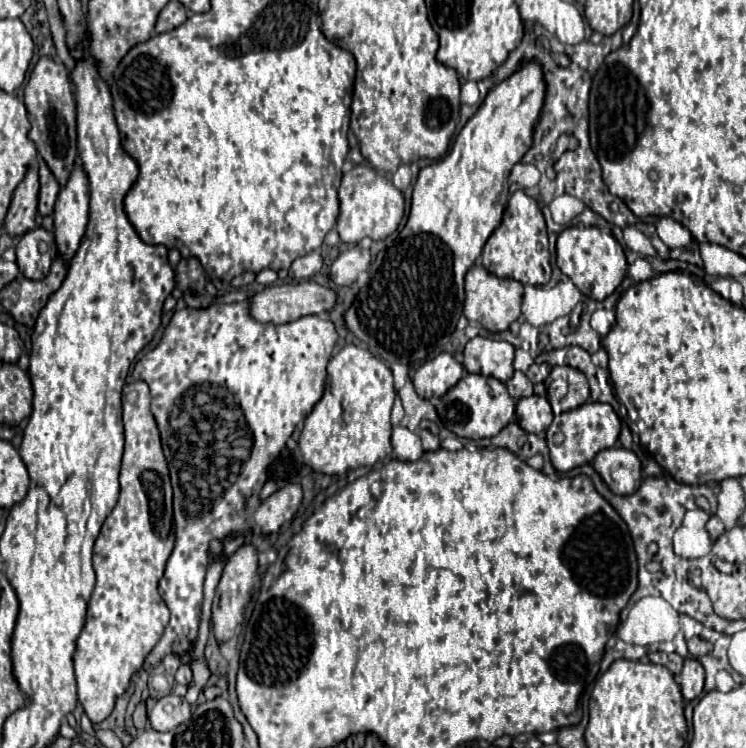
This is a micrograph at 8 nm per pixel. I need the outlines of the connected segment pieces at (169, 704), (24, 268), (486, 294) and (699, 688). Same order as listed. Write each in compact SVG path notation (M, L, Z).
M169 694L157 700L155 708L149 712L149 722L153 726L153 730L159 732L167 732L175 726L179 726L181 722L185 722L191 716L189 712L189 704L185 698Z
M39 226L23 234L19 244L15 246L17 266L21 274L29 280L43 280L51 266L51 250L53 250L53 236L45 228Z
M473 266L465 276L465 306L463 314L469 322L479 322L489 332L503 332L515 322L521 314L521 298L523 298L523 284L513 278L497 278L495 274L487 272L483 266Z
M685 658L685 666L681 670L681 692L685 700L693 700L703 692L705 670L699 660Z

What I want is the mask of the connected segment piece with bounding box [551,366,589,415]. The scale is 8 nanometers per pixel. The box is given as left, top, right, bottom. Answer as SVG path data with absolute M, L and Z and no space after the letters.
M555 366L553 368L553 378L565 378L569 382L569 390L558 404L558 409L552 409L555 415L562 412L571 410L571 408L577 408L579 404L585 404L589 400L589 384L587 384L587 378L583 376L583 372L571 368L571 366Z

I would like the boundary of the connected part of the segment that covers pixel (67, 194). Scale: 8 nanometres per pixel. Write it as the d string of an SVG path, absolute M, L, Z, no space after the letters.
M75 164L67 186L59 192L53 212L55 240L67 264L79 248L79 240L83 238L83 232L87 228L87 216L89 216L89 182L81 164Z

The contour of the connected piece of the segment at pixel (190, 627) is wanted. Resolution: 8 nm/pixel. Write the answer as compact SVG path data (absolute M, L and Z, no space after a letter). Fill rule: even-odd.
M215 302L207 308L175 310L161 342L135 364L133 378L147 382L151 390L151 412L157 420L163 454L169 462L175 512L175 548L167 560L165 576L159 580L159 592L171 610L171 622L147 656L151 666L159 664L167 654L187 654L197 642L209 542L213 538L227 538L229 534L245 534L247 530L263 536L273 534L283 522L295 516L301 504L299 484L287 484L265 500L259 498L259 492L267 480L269 464L279 456L295 426L305 420L307 412L323 396L325 368L335 342L337 332L327 318L313 314L275 326L253 320L247 302Z

